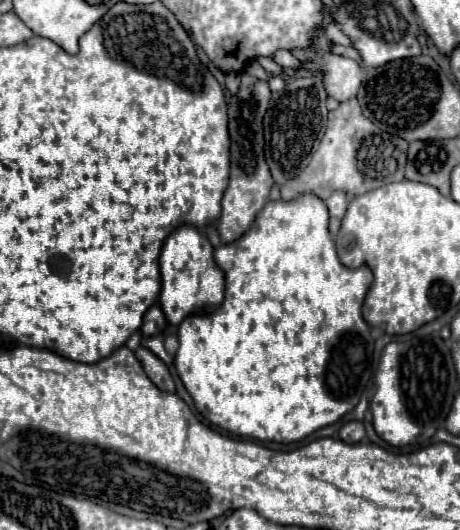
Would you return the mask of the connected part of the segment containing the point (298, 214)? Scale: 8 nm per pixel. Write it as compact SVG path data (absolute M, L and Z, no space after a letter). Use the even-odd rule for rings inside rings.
M309 192L299 194L293 200L269 200L263 206L263 210L257 214L257 218L253 220L251 228L241 238L215 248L215 262L225 272L225 298L223 298L221 306L217 306L215 310L195 314L195 316L191 314L181 322L179 350L175 354L175 368L177 368L179 378L183 380L185 388L193 396L195 408L211 424L215 424L231 434L255 438L261 442L281 442L281 444L299 442L305 436L309 436L311 432L319 430L321 426L329 426L329 424L337 422L343 414L353 410L361 398L361 392L365 386L363 382L369 382L369 376L371 376L369 356L373 352L373 338L369 336L369 330L371 330L369 324L361 316L361 306L363 306L363 298L369 290L369 284L373 282L373 274L367 264L363 264L359 268L347 268L341 264L337 250L335 250L335 242L329 232L329 212L327 212L325 202L317 194L309 194Z

